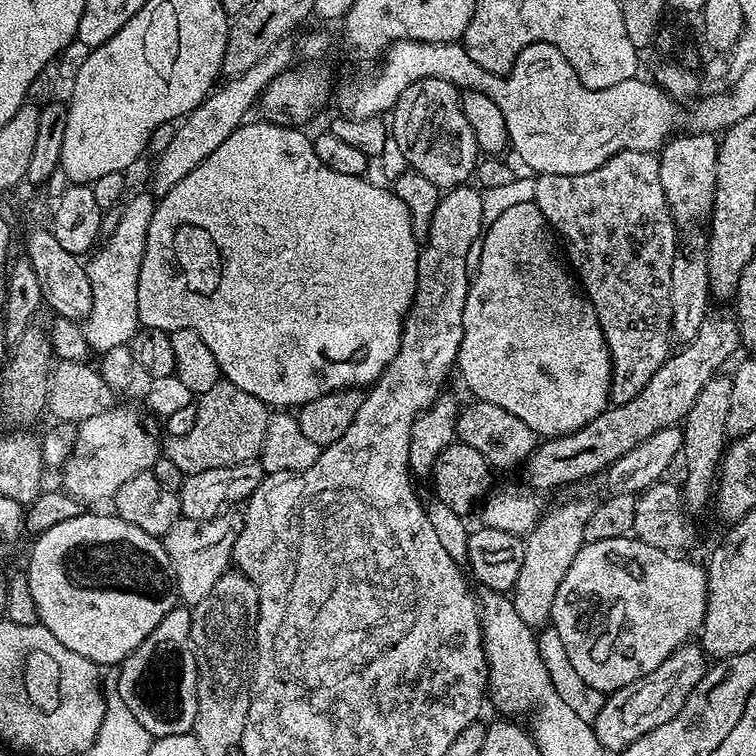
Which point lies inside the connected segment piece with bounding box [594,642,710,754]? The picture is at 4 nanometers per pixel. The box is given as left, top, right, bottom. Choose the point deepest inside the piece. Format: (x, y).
(641, 706)

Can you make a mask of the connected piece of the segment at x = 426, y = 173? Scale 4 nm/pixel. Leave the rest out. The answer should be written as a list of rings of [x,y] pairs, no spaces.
[[[442,78],[415,80],[402,90],[402,98],[390,113],[390,135],[398,142],[405,165],[422,178],[430,178],[442,190],[463,185],[476,168],[476,139],[460,105],[461,95],[457,85]]]

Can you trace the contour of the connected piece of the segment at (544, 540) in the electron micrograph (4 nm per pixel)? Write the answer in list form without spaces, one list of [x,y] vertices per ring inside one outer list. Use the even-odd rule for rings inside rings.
[[[572,500],[569,504],[560,504],[557,508],[550,509],[549,512],[547,509],[534,530],[528,533],[524,540],[522,570],[518,570],[518,582],[510,593],[514,610],[518,610],[522,622],[544,626],[551,621],[558,586],[562,586],[562,578],[566,578],[570,562],[574,562],[578,550],[586,543],[584,531],[593,507],[593,501]]]

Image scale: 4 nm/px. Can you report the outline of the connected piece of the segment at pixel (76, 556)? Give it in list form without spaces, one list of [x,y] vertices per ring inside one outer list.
[[[83,514],[70,518],[37,535],[34,542],[36,545],[28,556],[26,571],[40,623],[66,646],[66,650],[82,654],[82,658],[97,666],[116,666],[123,662],[180,600],[174,566],[170,554],[166,554],[163,539],[146,534],[146,530],[138,530],[138,526],[130,526],[130,522],[115,514]]]

